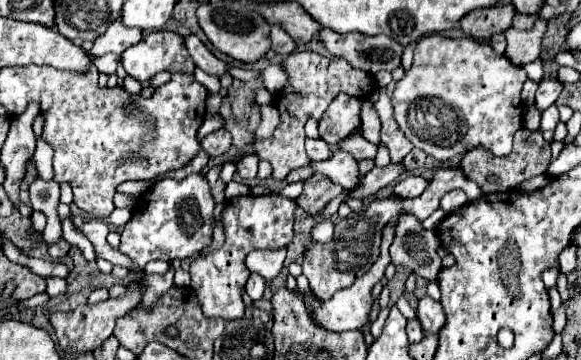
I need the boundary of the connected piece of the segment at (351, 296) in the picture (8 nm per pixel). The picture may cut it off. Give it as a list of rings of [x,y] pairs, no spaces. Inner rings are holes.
[[[389,226],[389,228],[383,230],[381,254],[379,254],[377,262],[369,268],[367,274],[363,274],[359,280],[355,280],[353,286],[339,290],[339,292],[337,292],[331,300],[327,300],[327,302],[317,300],[317,296],[313,294],[313,290],[303,292],[303,300],[305,300],[305,304],[313,310],[313,318],[315,318],[315,322],[317,322],[321,328],[331,330],[331,332],[345,332],[345,330],[359,330],[359,328],[367,322],[367,316],[369,316],[369,310],[371,310],[371,304],[373,304],[371,288],[373,288],[373,286],[383,278],[383,274],[385,274],[385,268],[387,268],[387,264],[389,264],[389,246],[391,246],[393,234],[395,234],[393,226]]]

